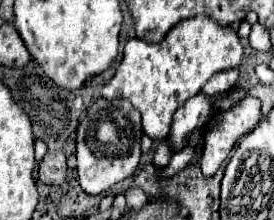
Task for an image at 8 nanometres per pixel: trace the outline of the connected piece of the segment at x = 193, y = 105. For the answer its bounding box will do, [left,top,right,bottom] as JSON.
[166,94,212,152]

